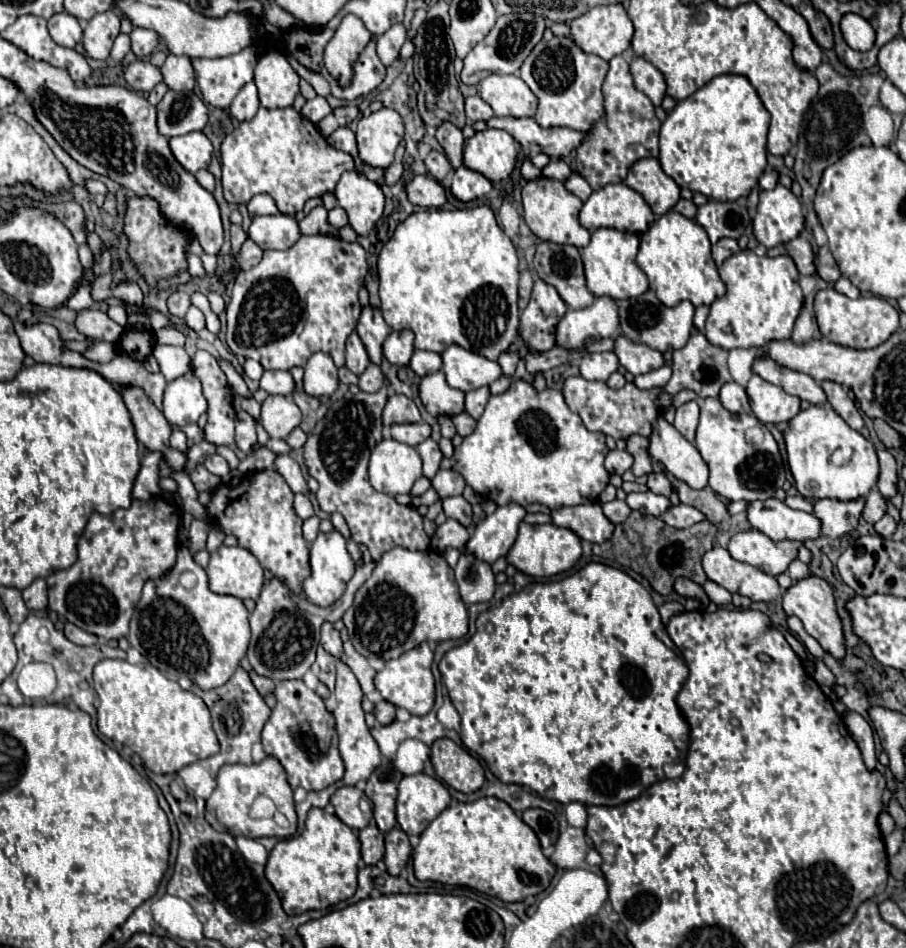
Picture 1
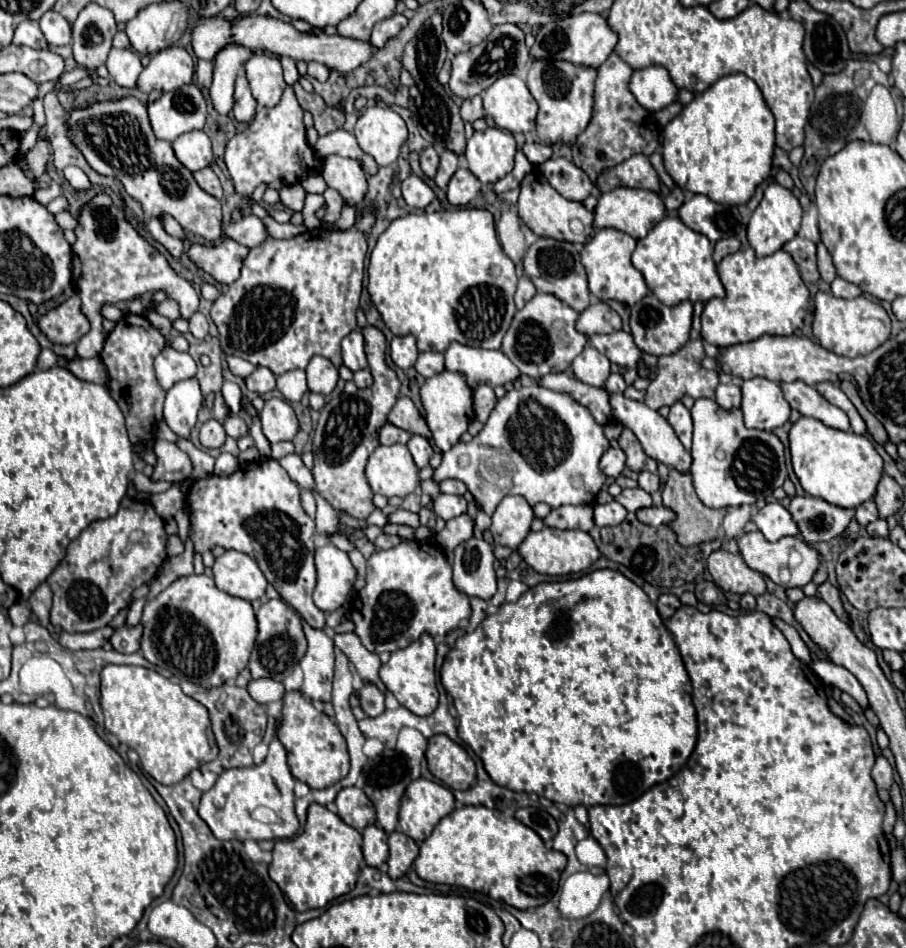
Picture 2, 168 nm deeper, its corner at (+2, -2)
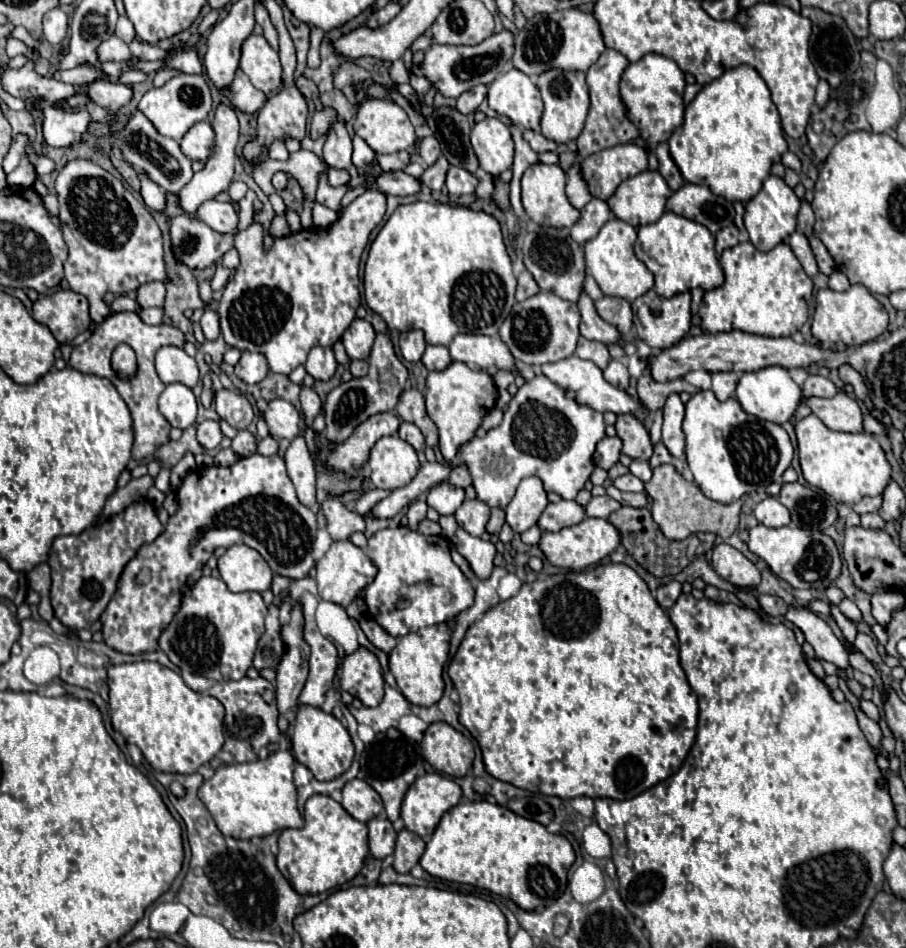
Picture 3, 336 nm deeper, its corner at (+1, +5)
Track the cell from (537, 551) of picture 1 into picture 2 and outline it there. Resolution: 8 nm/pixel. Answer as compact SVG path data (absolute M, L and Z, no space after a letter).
M544 527L542 531L534 533L530 531L524 543L518 547L520 557L538 573L544 575L574 575L580 571L586 571L594 561L600 559L600 549L596 539L592 539L590 533L574 529L574 531L560 531L552 527Z

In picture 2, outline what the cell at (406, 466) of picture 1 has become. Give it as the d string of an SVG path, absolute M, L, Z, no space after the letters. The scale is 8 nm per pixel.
M378 445L368 459L366 477L374 493L384 497L406 497L420 483L418 467L406 445Z

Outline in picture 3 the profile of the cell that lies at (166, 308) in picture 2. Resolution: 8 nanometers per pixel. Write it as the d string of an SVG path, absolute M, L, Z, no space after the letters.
M149 282L137 290L137 302L141 308L147 306L163 306L165 302L165 284L163 282Z

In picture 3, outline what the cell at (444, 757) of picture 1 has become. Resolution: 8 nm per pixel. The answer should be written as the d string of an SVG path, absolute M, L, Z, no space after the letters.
M435 722L425 730L421 748L423 758L447 776L467 776L473 766L473 742L445 722Z

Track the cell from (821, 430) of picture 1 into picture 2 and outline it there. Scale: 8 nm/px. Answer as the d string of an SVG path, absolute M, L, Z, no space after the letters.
M800 417L792 425L790 455L802 489L844 509L856 509L860 503L874 499L878 481L884 475L882 457L864 435L824 427L824 423L812 417Z

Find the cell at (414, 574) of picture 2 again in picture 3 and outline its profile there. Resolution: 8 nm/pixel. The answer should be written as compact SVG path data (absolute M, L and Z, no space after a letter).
M405 526L387 528L369 538L365 554L377 566L375 580L365 588L365 604L369 616L393 638L421 626L451 622L473 604L475 590L451 560L445 536L423 536Z

